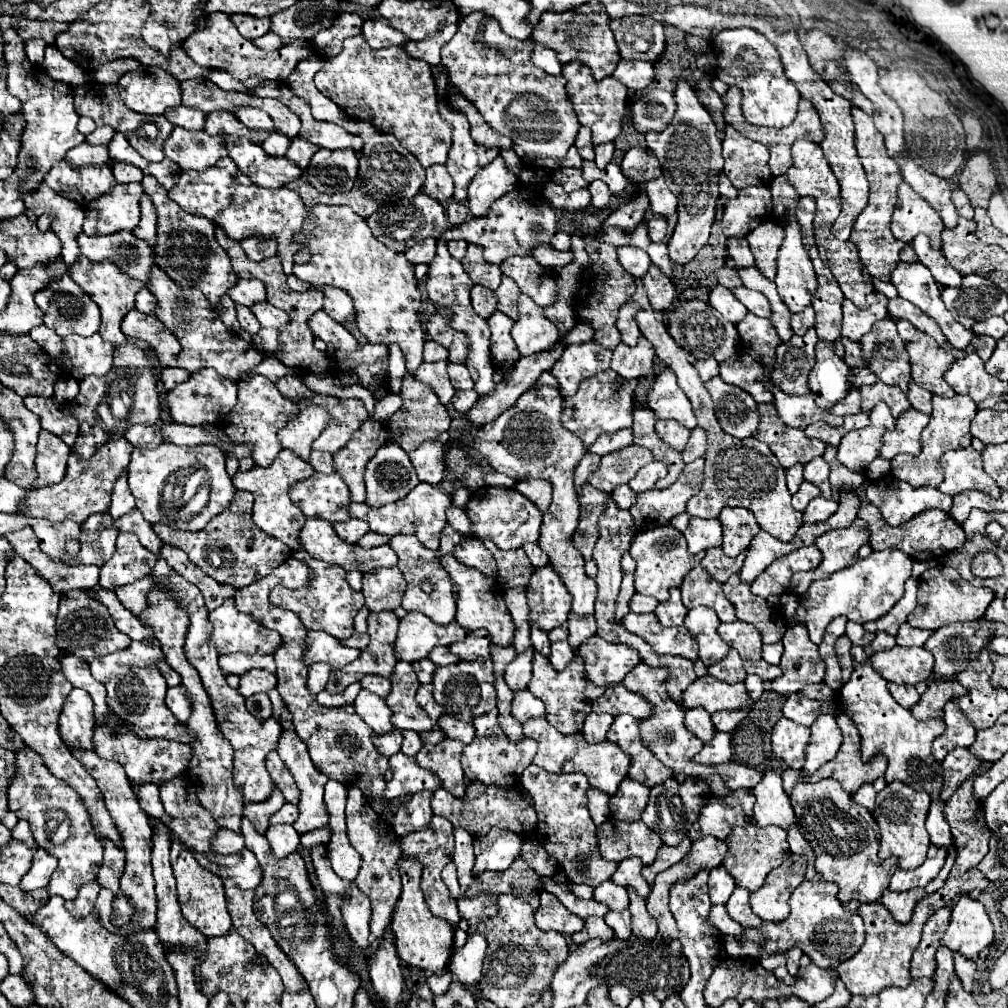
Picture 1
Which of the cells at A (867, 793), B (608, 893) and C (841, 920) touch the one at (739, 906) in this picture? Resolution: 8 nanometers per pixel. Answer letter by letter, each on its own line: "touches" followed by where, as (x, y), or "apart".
A: apart
B: apart
C: touches (754, 928)

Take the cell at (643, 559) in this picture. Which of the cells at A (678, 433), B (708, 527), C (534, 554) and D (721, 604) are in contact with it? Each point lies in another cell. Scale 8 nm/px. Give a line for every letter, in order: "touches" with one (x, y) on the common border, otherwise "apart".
A: apart
B: touches (687, 547)
C: apart
D: touches (687, 574)

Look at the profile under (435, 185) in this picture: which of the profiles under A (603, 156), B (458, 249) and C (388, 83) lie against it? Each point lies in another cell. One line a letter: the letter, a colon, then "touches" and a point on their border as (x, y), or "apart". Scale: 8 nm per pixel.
A: apart
B: apart
C: touches (434, 164)

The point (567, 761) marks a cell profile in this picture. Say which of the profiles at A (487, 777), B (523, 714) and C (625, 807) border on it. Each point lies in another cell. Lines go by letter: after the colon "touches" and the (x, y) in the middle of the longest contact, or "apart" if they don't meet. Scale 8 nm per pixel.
A: touches (536, 747)
B: touches (534, 718)
C: touches (617, 787)

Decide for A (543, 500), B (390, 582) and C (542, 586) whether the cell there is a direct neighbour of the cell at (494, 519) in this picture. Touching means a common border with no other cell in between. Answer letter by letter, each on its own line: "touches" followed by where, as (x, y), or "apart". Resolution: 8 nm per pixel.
A: touches (529, 500)
B: apart
C: apart

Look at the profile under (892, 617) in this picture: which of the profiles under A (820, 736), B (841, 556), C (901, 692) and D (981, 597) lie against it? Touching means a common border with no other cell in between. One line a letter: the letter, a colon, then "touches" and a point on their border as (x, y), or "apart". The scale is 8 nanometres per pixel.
A: apart
B: apart
C: apart
D: touches (916, 601)

